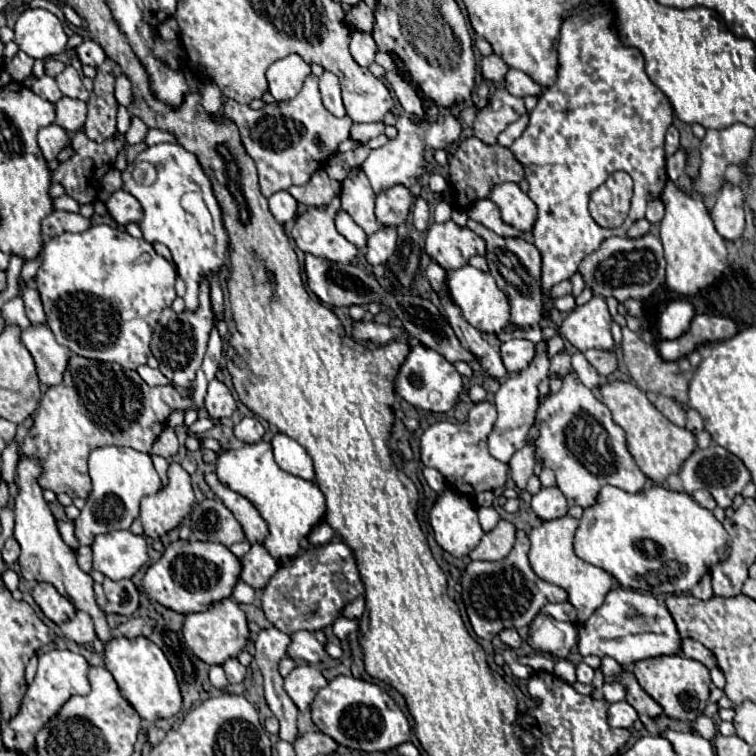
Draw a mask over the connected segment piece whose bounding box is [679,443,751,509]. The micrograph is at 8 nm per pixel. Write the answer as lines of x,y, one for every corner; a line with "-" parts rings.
711,443
707,449
697,449
689,455
689,459
679,469
679,479
683,481
683,489
687,493
693,493
697,489
707,489
715,497
717,507
729,509
735,493
741,493
741,489
751,481
751,473
747,471
741,459
737,459
733,453
725,451
723,447

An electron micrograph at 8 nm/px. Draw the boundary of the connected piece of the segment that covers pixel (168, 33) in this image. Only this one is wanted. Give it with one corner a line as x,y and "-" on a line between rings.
169,17
169,19
165,19
165,21
157,27
157,33
161,35
161,39
165,39
165,41
173,41
173,39
179,37
179,27
177,27
175,19

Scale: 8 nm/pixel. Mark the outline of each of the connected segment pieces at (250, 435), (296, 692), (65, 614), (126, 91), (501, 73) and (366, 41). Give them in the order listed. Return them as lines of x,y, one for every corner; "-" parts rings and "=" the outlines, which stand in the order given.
243,417
235,425
235,437
243,443
257,443
263,437
263,433
265,433
263,425
253,417
=
309,663
297,665
285,677
285,691
301,711
309,709
317,691
325,685
327,685
327,679
321,675
321,671
315,665
309,665
=
37,583
33,589
33,599
41,607
43,615
55,625
65,623
75,615
75,607
65,597
61,597
51,583
=
123,74
116,75
114,95
117,102
125,107
128,107
133,100
131,83
=
495,53
483,57
483,61
481,61
481,73
483,73
483,77
485,77
487,81
493,81
493,83
503,81
507,69
509,69
509,67
505,65
505,61
503,61
501,57
497,57
=
353,31
353,35
351,35
351,55
353,55
353,59
361,67
369,67
373,63
375,53
377,53
377,47
375,47
371,33

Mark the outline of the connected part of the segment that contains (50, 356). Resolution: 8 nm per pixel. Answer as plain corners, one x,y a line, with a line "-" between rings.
29,325
21,331
21,343
31,353
39,381
43,385
57,385
69,361
69,349
59,345
47,325

